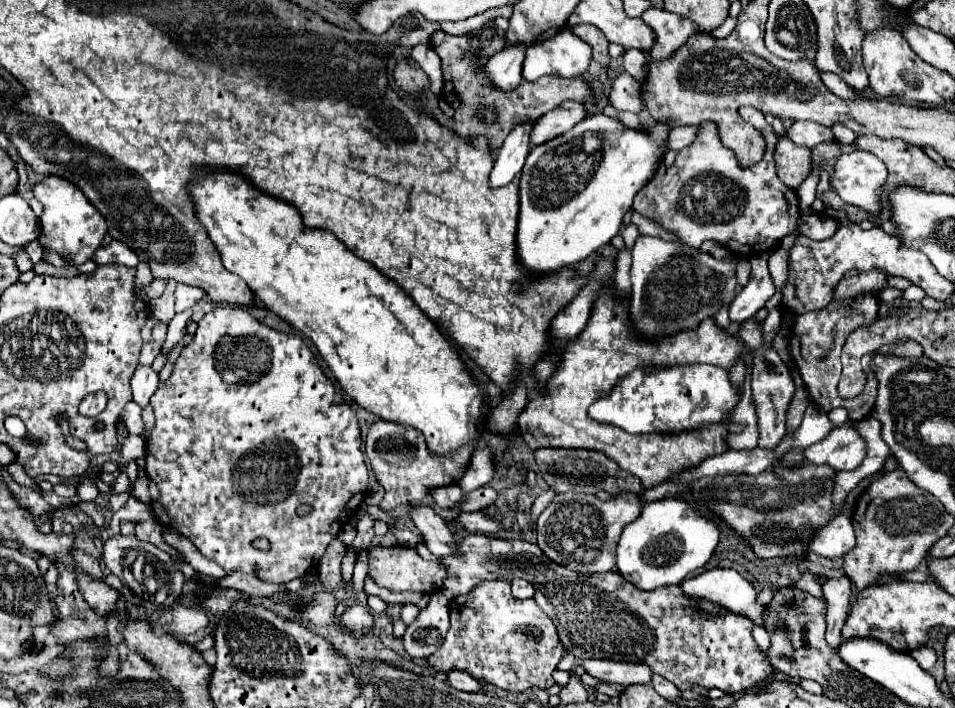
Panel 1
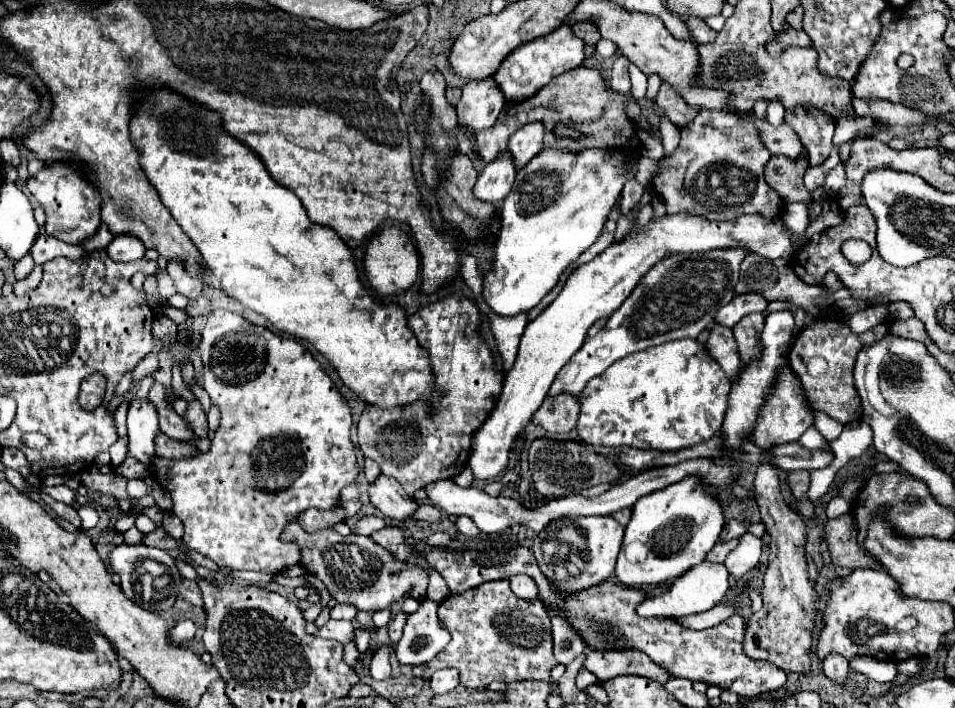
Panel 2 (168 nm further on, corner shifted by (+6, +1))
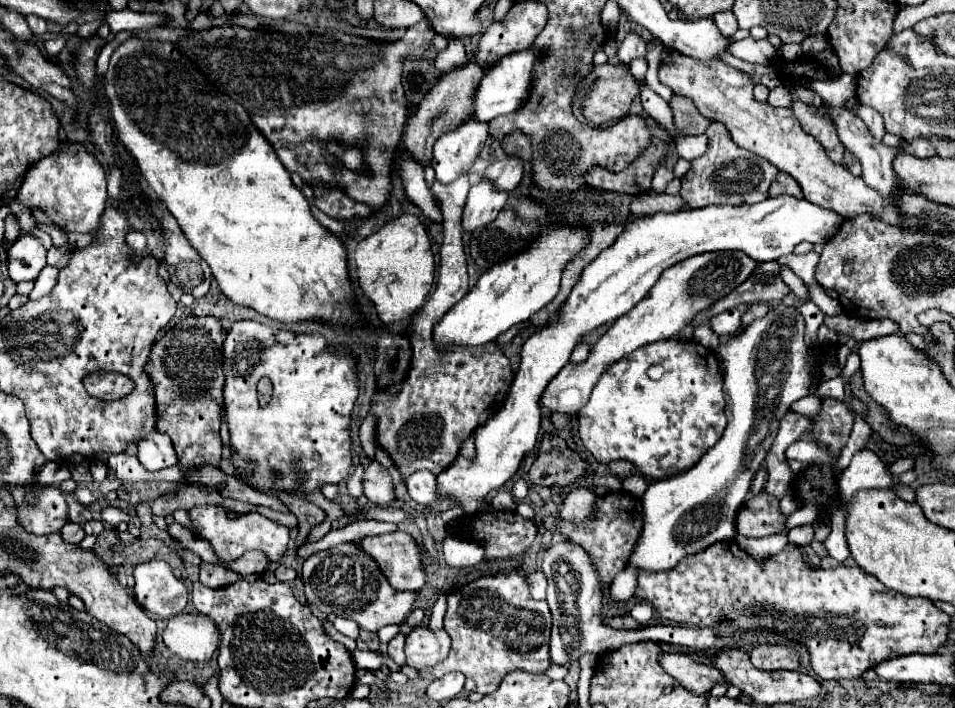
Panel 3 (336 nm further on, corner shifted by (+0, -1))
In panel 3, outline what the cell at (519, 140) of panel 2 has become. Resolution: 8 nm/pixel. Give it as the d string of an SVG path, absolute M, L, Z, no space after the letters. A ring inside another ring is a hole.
M505 157L501 161L493 161L485 169L485 177L493 179L499 189L513 191L523 179L523 159L521 157Z

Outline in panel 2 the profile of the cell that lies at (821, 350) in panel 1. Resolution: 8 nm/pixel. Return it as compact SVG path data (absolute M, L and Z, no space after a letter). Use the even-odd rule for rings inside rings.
M837 319L819 321L817 325L809 327L805 333L803 331L799 333L789 353L789 361L791 369L799 375L801 385L807 391L805 397L813 411L823 411L843 425L857 421L861 417L863 413L861 399L853 387L853 365L863 345L871 345L877 339L879 339L879 327L873 327L863 335L855 335L845 323Z

